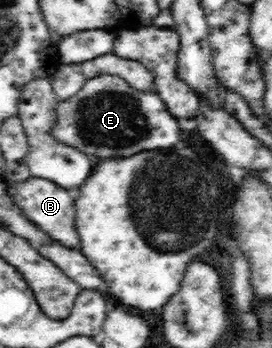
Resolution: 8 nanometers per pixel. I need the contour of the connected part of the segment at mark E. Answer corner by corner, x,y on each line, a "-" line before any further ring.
109,74
86,80
76,95
55,101
54,113
56,119
50,134
65,146
83,150
83,154
95,156
97,160
127,158
143,150
171,148
181,132
176,118
157,92
135,90
122,78

